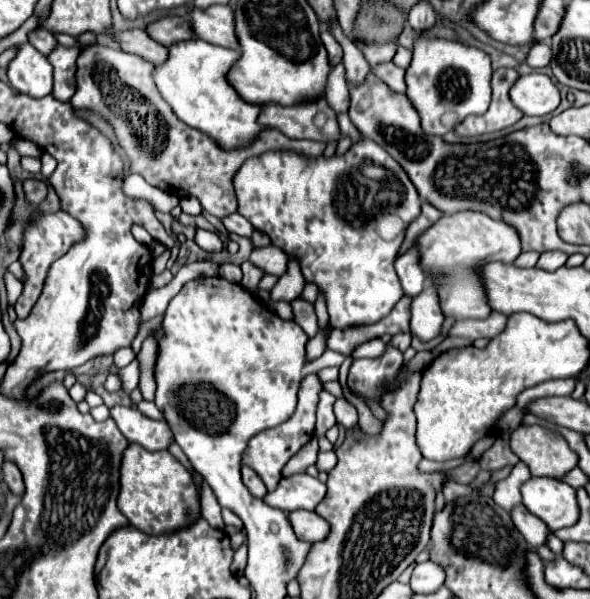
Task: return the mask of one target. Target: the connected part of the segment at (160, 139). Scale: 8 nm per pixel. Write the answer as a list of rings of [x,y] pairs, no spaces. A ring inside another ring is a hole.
[[[101,44],[79,46],[75,74],[77,92],[71,98],[71,106],[75,110],[95,110],[113,124],[119,146],[127,154],[131,172],[141,174],[149,184],[161,190],[171,190],[169,194],[175,194],[179,198],[197,196],[203,210],[217,218],[223,218],[237,210],[233,178],[247,158],[261,156],[263,152],[281,150],[297,154],[301,152],[307,158],[317,158],[325,150],[325,144],[311,140],[291,140],[279,130],[275,130],[267,132],[267,136],[263,136],[263,140],[259,140],[259,144],[253,144],[251,148],[223,152],[209,136],[203,136],[203,132],[183,124],[175,116],[171,106],[161,98],[153,80],[153,72],[153,64],[135,54],[127,54]]]

